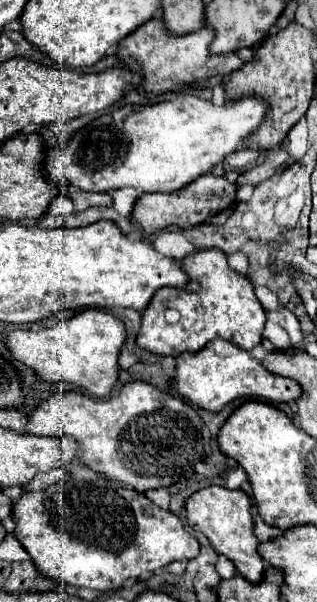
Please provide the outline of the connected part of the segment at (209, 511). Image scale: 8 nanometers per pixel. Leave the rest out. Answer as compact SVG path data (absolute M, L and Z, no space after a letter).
M208 486L208 488L194 492L190 498L186 498L184 508L186 508L188 524L196 532L202 532L210 540L212 548L218 554L228 556L234 562L240 576L244 576L248 582L262 580L264 564L262 564L262 558L258 554L260 542L254 536L254 520L250 514L250 500L248 500L246 492L228 490L224 486Z

